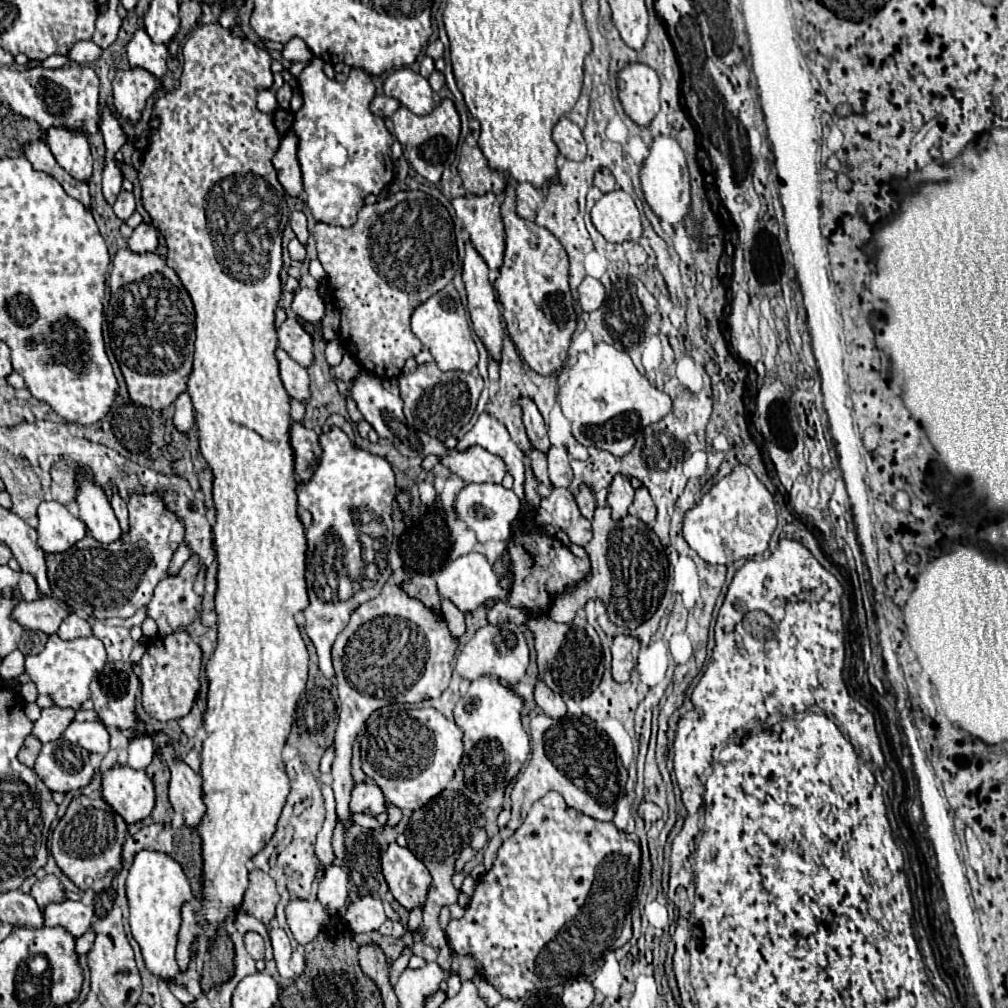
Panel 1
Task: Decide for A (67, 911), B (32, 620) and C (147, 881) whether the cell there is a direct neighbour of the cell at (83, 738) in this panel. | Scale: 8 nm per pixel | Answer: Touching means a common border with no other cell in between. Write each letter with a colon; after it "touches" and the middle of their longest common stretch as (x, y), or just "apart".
A: apart
B: apart
C: apart

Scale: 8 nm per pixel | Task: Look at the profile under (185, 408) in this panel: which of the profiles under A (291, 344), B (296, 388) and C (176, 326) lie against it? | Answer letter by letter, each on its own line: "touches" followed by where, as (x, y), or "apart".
A: apart
B: apart
C: touches (178, 396)

